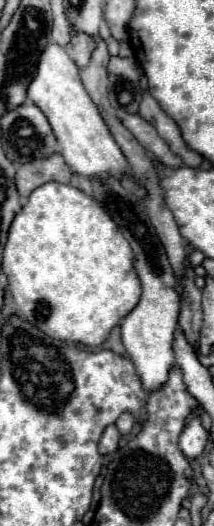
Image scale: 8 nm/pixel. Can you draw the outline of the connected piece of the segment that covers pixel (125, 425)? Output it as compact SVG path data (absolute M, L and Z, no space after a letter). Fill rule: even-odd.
M126 412L126 414L120 414L120 418L116 420L116 426L118 426L118 430L120 430L122 434L128 434L128 432L132 430L132 426L134 426L134 422L136 422L136 418L134 418L134 414L130 414L130 412Z

